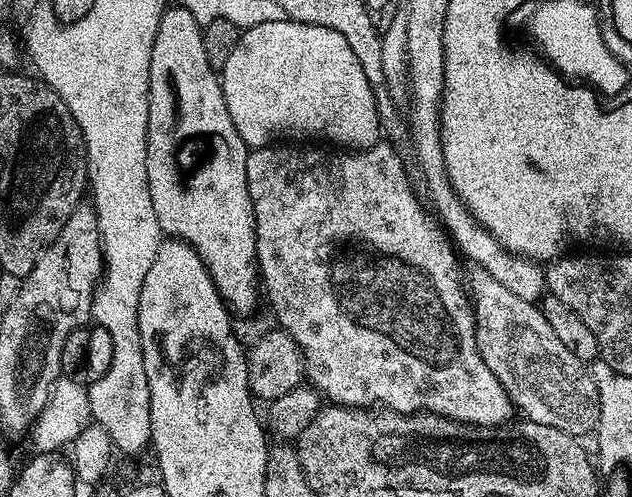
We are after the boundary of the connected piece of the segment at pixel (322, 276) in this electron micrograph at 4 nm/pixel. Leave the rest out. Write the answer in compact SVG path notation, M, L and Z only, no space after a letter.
M381 140L370 148L355 152L332 152L336 154L327 154L324 151L327 149L316 148L320 150L312 150L307 154L306 151L299 150L296 146L288 145L296 144L269 144L249 149L248 159L246 160L246 184L250 192L250 200L254 208L254 220L256 221L256 265L260 272L262 290L266 295L266 302L268 298L269 304L272 305L272 314L276 317L275 325L279 329L285 330L296 341L300 351L304 353L304 373L310 385L321 396L327 399L331 405L349 406L355 410L380 407L385 410L393 410L399 414L419 414L423 412L426 414L437 414L440 418L449 418L455 422L464 422L468 426L502 426L513 421L514 405L512 398L502 388L498 376L494 376L494 372L490 372L490 368L482 360L480 350L476 346L476 315L472 312L472 304L468 297L468 291L465 283L462 281L462 266L460 270L461 259L458 257L457 247L454 245L451 237L446 233L445 227L430 213L429 207L427 205L424 207L420 203L419 196L412 191L412 182L408 179L408 170L404 167L404 162L400 159L399 152L396 151L397 147L389 144L387 141Z

